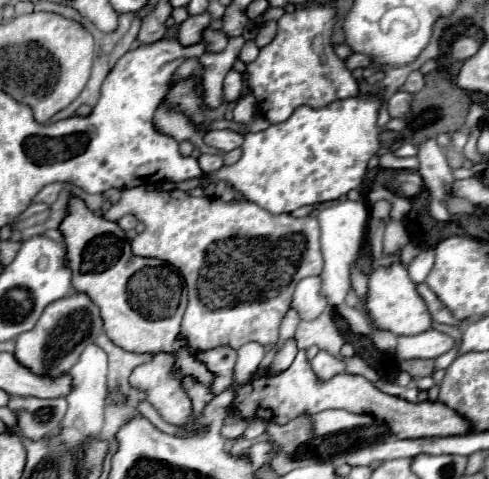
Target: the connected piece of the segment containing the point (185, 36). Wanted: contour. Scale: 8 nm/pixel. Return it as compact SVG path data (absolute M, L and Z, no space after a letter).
M201 13L201 15L195 15L195 17L189 17L187 21L183 21L177 29L177 39L183 43L183 45L193 45L201 39L203 35L203 29L211 23L211 17L209 13Z

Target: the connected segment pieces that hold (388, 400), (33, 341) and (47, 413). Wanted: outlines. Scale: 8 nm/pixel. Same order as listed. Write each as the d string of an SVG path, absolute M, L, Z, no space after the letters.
M301 349L293 361L293 365L281 375L265 375L261 379L253 379L253 383L241 385L237 389L237 397L233 407L247 419L259 417L263 421L275 421L279 425L303 415L303 413L319 413L325 409L347 409L351 413L369 413L375 419L389 425L391 433L399 439L413 439L413 437L445 437L445 435L461 435L469 433L469 421L465 421L459 413L451 411L443 403L409 403L399 397L391 397L379 391L371 381L361 375L347 375L339 373L329 381L317 381L305 351Z
M75 293L63 297L61 301L53 301L53 305L45 307L37 325L31 331L25 331L17 337L15 357L17 361L21 361L21 365L33 369L33 373L57 377L61 373L67 373L75 365L85 345L93 343L101 335L101 331L103 325L97 305L93 305L93 301L89 301L85 293Z
M11 397L9 409L15 413L23 435L37 441L59 427L67 411L67 401L63 397L59 399Z

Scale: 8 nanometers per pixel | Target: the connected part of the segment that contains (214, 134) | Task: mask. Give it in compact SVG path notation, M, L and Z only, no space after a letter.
M209 131L205 135L205 143L211 145L211 147L217 147L221 151L233 151L233 149L239 149L243 145L243 135L241 133L235 133L235 131Z

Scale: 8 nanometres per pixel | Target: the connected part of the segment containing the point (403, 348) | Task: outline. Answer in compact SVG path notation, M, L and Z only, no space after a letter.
M429 329L429 331L423 331L419 335L399 337L395 357L397 357L397 361L435 359L435 357L443 355L445 351L449 351L453 345L455 345L455 341L449 335L439 333L435 329Z

